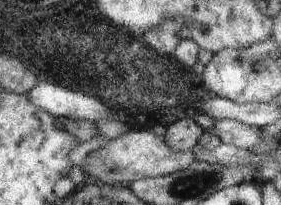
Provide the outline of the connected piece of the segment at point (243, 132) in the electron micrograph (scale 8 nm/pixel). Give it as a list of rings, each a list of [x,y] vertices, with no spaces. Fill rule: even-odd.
[[[229,118],[216,120],[212,133],[217,135],[223,144],[231,144],[242,150],[251,150],[262,140],[260,128]]]

